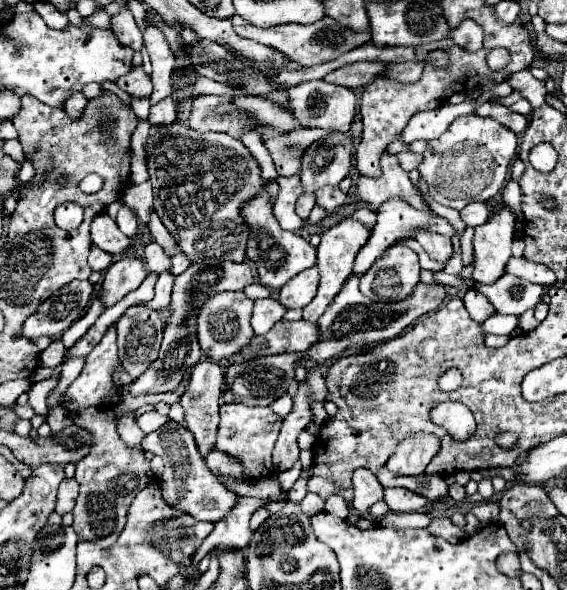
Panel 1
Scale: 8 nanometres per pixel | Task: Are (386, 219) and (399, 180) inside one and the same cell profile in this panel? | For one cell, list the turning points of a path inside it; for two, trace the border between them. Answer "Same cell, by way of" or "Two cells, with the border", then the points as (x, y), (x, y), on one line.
Two cells, with the border (377, 211), (379, 206), (383, 205), (383, 202), (394, 197), (402, 198), (416, 209), (430, 211)

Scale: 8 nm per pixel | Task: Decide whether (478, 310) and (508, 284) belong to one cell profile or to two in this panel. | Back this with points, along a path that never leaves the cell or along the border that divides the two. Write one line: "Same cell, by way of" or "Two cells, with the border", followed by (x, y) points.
Two cells, with the border (479, 291), (481, 292), (481, 294), (484, 294), (491, 301), (491, 304), (493, 304), (493, 306), (495, 307), (496, 313)

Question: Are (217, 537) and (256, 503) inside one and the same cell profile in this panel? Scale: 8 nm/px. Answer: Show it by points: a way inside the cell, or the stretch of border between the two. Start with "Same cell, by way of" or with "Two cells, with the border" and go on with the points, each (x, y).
Same cell, by way of (222, 537), (242, 519)

